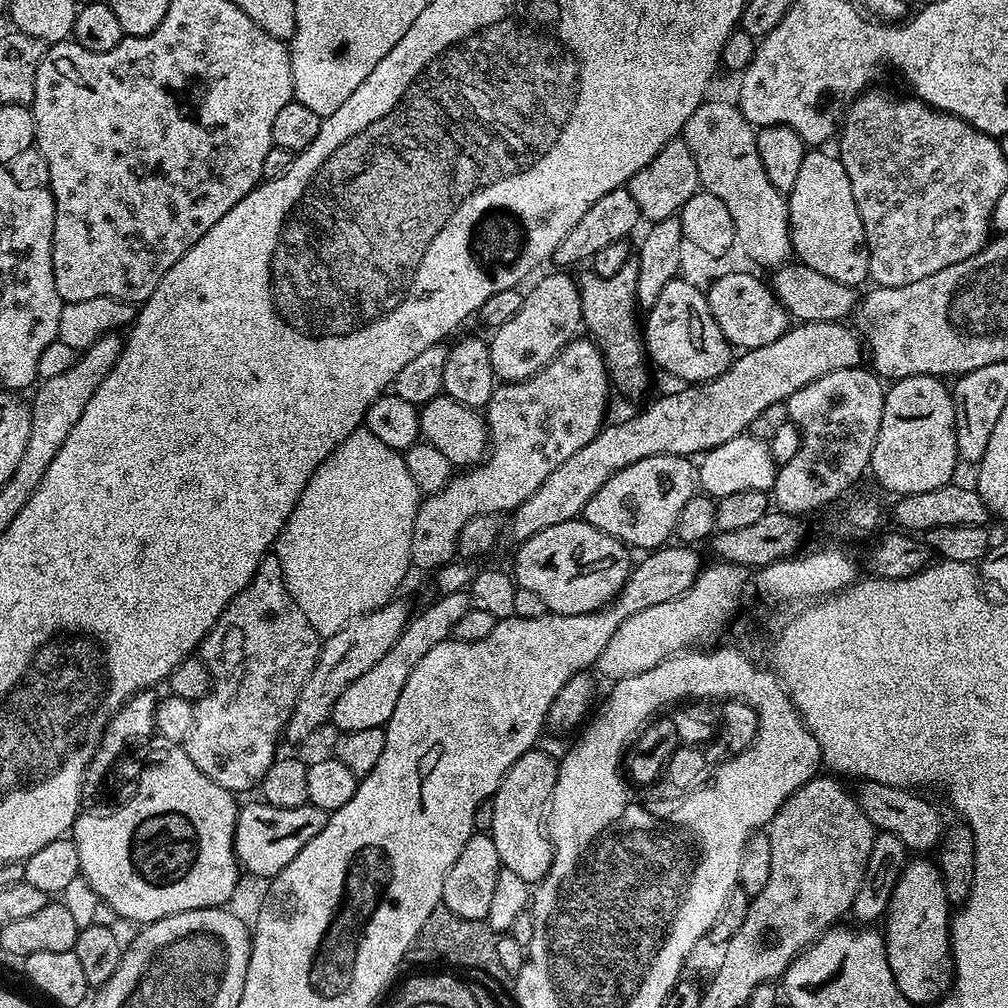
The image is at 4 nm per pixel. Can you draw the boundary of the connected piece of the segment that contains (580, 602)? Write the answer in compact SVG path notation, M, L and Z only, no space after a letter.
M582 518L558 522L558 526L546 526L546 530L538 530L526 542L515 549L516 557L512 560L511 575L519 587L538 594L542 602L546 602L548 612L557 612L573 616L574 614L590 614L604 608L622 590L628 581L628 574L634 567L628 545L618 538L590 526Z

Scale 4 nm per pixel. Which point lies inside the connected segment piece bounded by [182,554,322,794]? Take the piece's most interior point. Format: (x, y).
(260, 652)

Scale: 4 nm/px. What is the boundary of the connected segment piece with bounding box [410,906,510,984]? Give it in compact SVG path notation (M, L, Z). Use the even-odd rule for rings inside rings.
M441 906L432 911L426 922L422 922L422 930L418 930L410 949L410 960L424 964L420 966L447 966L452 970L469 968L472 972L485 972L490 979L497 980L500 984L507 980L509 983L510 974L498 958L497 937L497 933L485 921L462 918Z

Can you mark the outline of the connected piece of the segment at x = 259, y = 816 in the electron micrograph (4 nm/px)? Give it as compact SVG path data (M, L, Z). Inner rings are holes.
M263 802L248 804L236 813L236 833L232 846L236 859L245 873L253 872L256 876L271 878L277 876L290 862L294 862L294 854L310 842L326 826L329 813L323 812L313 804L303 804L293 808L279 808Z

